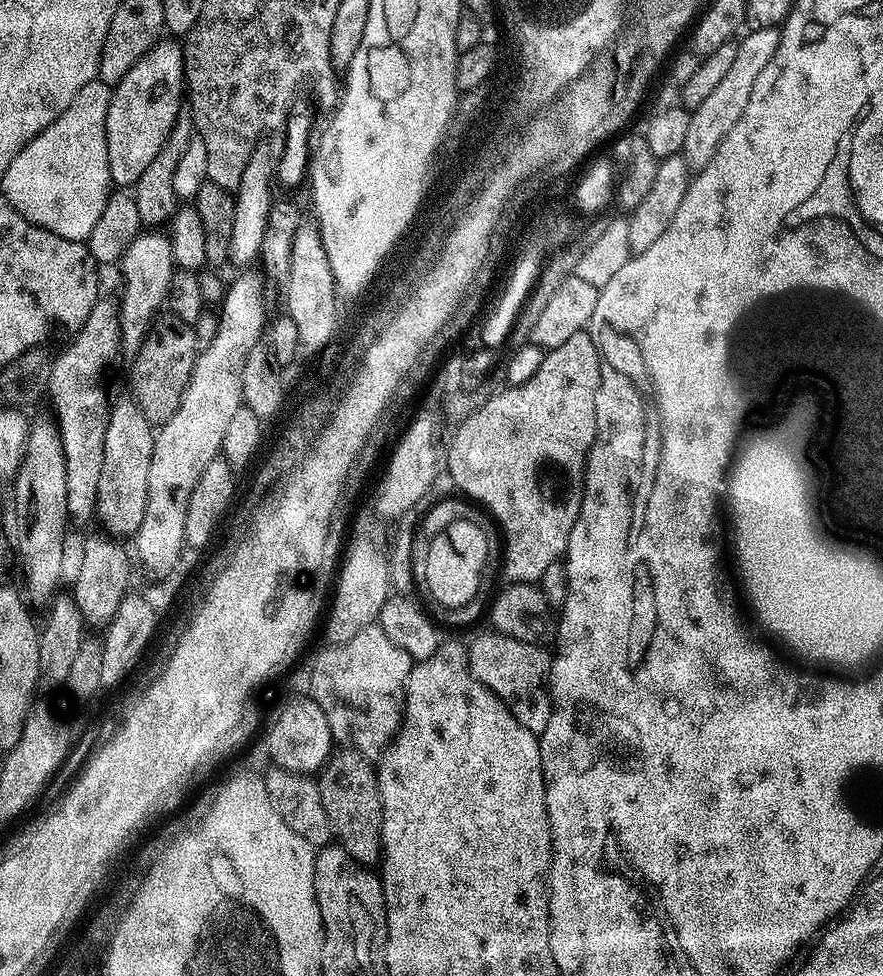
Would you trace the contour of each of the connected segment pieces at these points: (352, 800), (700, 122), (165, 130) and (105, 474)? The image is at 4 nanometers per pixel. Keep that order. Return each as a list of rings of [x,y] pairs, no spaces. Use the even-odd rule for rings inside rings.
[[[352,746],[345,747],[345,752],[333,751],[329,755],[322,771],[318,776],[320,785],[320,797],[322,806],[326,810],[328,820],[332,824],[335,839],[340,839],[343,851],[351,856],[361,866],[372,866],[382,856],[382,845],[380,843],[380,788],[376,784],[376,772],[368,772],[368,764],[359,756],[357,749]]]
[[[773,26],[756,31],[749,31],[744,41],[739,41],[737,47],[737,58],[733,66],[722,78],[720,84],[714,88],[714,92],[706,98],[705,102],[691,113],[692,118],[686,122],[687,138],[683,147],[682,159],[684,167],[689,173],[701,172],[710,162],[721,137],[728,129],[728,125],[739,115],[750,98],[750,90],[766,67],[766,62],[774,58],[774,50],[780,45],[780,28]]]
[[[153,46],[138,57],[111,89],[106,110],[106,154],[112,184],[116,186],[135,185],[136,179],[150,166],[150,162],[162,150],[168,135],[175,126],[176,117],[182,111],[182,52],[179,47],[163,52],[160,46]]]
[[[135,403],[120,404],[111,409],[108,414],[108,425],[104,438],[104,453],[102,454],[102,470],[98,474],[98,488],[96,490],[95,519],[100,519],[110,531],[111,535],[124,536],[135,534],[142,522],[142,514],[146,506],[146,474],[149,473],[150,458],[152,457],[153,425],[140,413]]]

